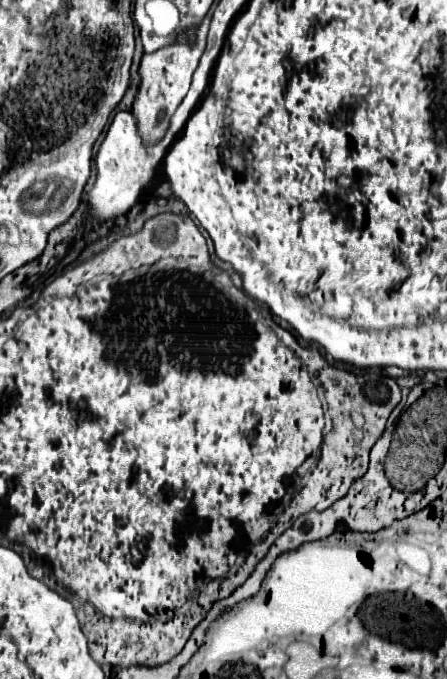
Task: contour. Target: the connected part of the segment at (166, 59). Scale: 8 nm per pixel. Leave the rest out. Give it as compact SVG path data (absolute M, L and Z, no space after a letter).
M211 14L205 16L201 28L197 30L197 42L195 46L189 46L185 40L185 34L181 34L181 40L169 48L163 48L161 52L155 54L145 54L139 66L139 88L135 92L135 100L133 100L133 108L131 114L135 116L137 122L137 132L141 136L143 146L155 146L159 140L163 140L167 128L169 128L169 120L175 114L177 106L181 104L181 100L185 98L189 86L191 86L191 76L199 64L199 58L205 50L205 40L207 40L207 32L209 32L209 22L211 22Z

